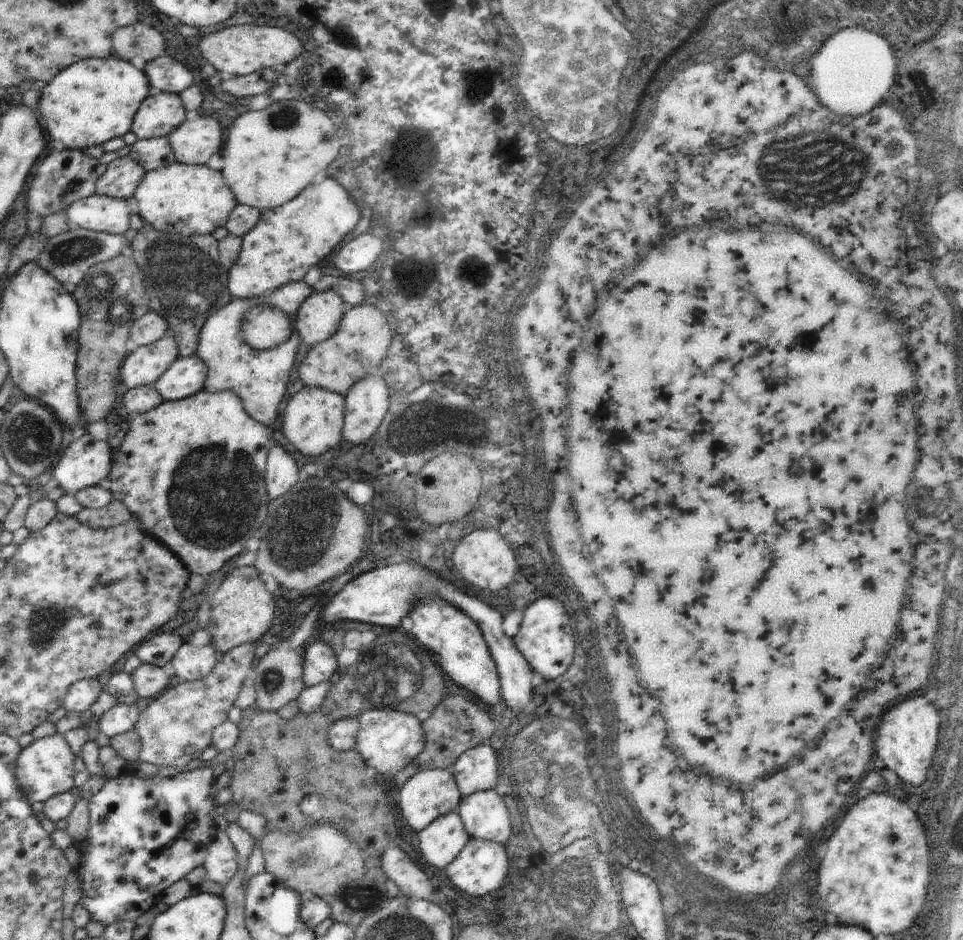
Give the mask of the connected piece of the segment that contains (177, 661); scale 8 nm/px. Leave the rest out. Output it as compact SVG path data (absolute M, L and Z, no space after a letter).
M187 640L176 651L171 660L175 675L186 682L206 678L218 661L216 649L212 643L196 647Z

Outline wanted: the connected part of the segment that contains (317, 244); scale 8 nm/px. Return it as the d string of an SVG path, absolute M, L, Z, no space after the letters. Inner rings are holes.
M321 176L320 182L312 182L298 196L274 210L262 210L258 224L242 237L238 260L229 270L228 288L236 299L261 297L274 292L289 282L302 281L312 266L322 262L330 252L338 249L338 244L360 220L360 208L354 197L332 177Z

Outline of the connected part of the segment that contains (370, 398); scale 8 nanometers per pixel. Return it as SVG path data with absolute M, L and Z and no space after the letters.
M376 373L359 380L345 396L343 438L366 444L385 419L389 396L387 382Z

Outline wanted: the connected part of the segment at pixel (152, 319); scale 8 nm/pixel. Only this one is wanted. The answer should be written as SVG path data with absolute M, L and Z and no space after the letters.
M148 311L132 325L127 349L130 353L134 352L141 346L167 336L168 330L169 326L166 324L166 320L162 320L162 316L156 314L156 312Z

